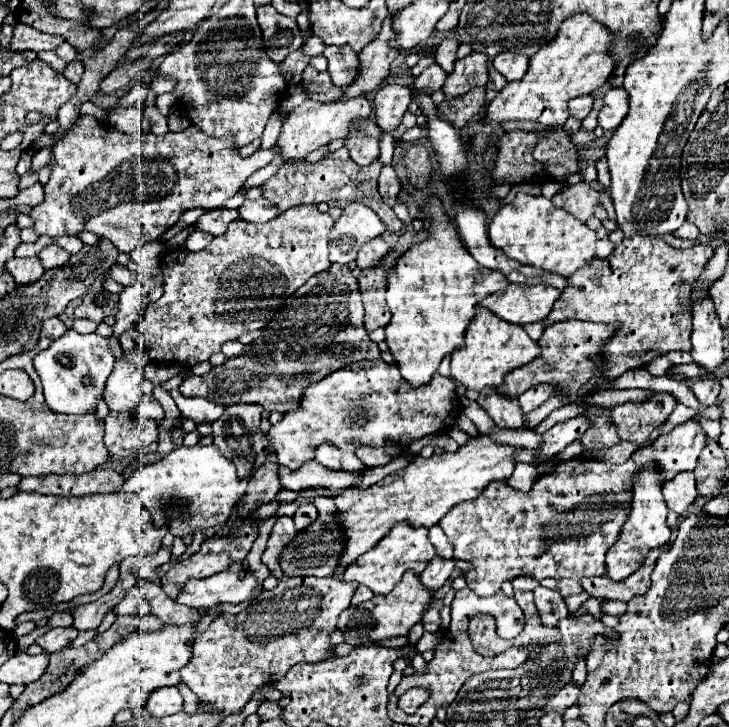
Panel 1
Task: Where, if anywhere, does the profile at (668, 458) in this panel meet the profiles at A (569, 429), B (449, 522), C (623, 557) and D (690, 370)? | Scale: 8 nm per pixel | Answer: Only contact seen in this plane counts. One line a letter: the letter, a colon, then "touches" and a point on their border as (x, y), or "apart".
A: apart
B: touches (634, 463)
C: touches (657, 470)
D: apart

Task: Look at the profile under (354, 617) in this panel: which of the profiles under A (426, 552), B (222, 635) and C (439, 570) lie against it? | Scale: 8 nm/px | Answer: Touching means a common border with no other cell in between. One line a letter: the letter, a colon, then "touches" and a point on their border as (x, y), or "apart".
A: touches (398, 582)
B: touches (340, 614)
C: touches (424, 584)

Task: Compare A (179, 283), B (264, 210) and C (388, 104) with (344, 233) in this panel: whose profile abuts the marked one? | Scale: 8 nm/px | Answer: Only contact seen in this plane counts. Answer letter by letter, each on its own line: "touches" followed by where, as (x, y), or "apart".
A: touches (328, 242)
B: apart
C: apart

